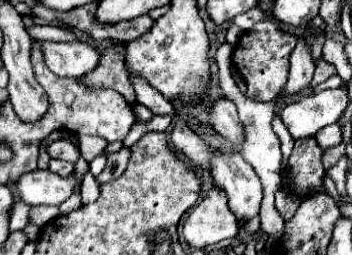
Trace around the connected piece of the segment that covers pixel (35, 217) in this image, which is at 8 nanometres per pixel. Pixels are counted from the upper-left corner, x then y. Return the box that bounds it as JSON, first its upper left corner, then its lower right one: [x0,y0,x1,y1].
[29,207,59,225]

